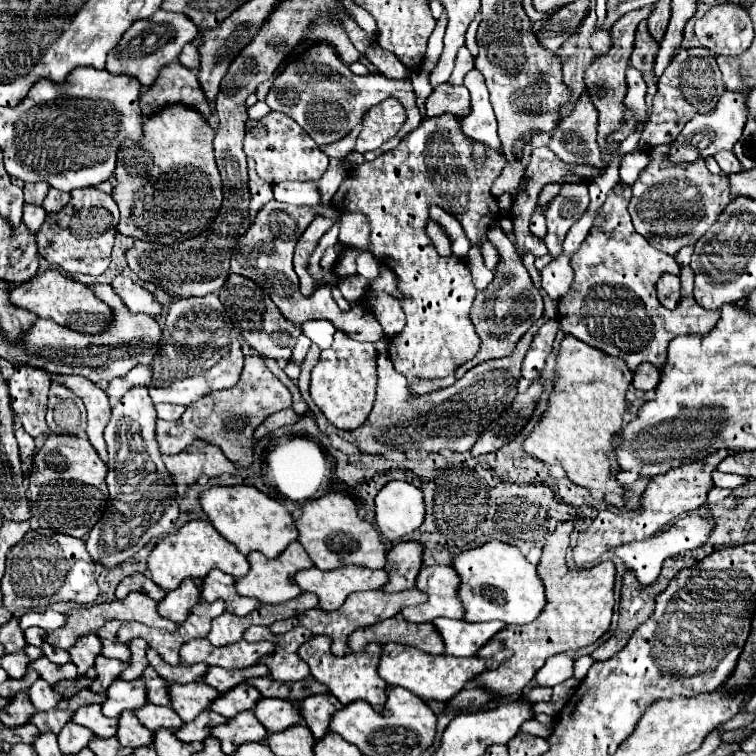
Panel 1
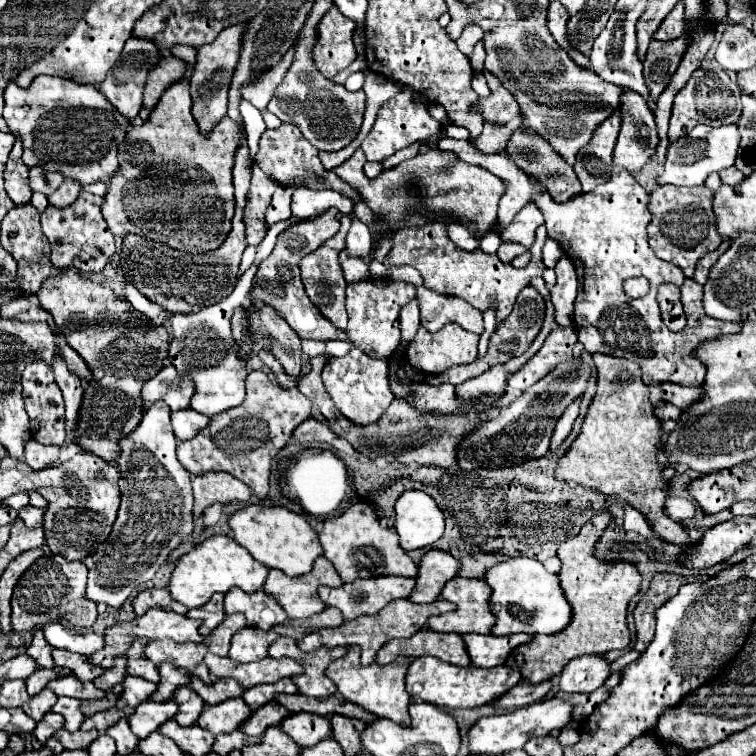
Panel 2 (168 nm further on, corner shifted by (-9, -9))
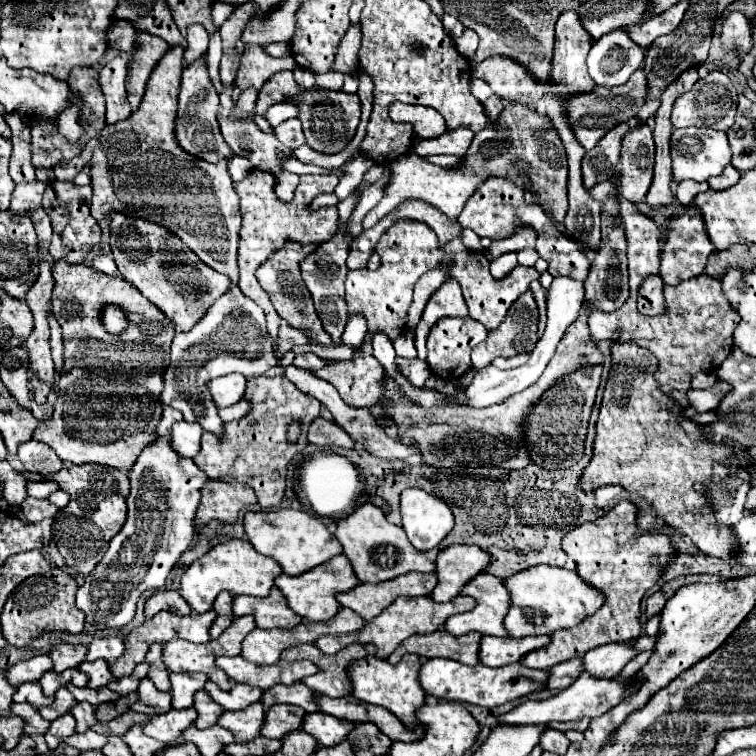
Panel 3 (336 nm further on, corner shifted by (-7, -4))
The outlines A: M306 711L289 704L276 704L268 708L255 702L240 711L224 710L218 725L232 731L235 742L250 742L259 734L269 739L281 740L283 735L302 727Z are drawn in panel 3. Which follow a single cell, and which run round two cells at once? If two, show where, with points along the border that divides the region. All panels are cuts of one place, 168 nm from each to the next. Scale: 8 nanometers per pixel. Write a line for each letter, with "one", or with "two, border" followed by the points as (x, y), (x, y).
A: two, border (266, 708), (259, 730), (260, 733)

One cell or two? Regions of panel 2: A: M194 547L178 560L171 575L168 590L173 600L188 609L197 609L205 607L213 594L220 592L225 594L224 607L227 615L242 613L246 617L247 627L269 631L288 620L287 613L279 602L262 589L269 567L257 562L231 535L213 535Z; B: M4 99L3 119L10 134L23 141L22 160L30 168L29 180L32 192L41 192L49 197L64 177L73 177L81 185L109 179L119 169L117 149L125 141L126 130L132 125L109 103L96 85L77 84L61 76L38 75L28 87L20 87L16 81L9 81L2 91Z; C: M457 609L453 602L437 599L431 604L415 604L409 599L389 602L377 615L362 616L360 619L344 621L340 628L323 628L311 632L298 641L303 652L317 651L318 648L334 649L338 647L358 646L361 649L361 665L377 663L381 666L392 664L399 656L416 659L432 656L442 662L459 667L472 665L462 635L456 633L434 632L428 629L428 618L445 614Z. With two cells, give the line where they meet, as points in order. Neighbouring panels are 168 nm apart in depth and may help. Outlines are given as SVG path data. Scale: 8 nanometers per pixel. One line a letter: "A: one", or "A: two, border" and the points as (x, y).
A: two, border (261, 589), (250, 594), (236, 587), (230, 589), (225, 594)
B: two, border (31, 168), (34, 164), (39, 164), (47, 171), (58, 171), (63, 177)
C: two, border (427, 629), (423, 628), (416, 631), (408, 638), (391, 639), (375, 654), (376, 662)

